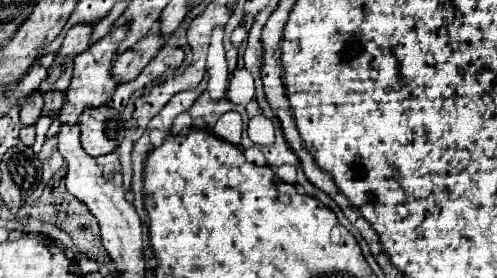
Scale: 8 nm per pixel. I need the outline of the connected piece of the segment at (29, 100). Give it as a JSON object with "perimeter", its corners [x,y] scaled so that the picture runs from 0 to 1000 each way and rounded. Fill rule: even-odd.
{"perimeter":[[[66,331],[62,345],[50,353],[46,388],[42,388],[42,446],[58,453],[58,446],[74,446],[78,417],[87,403],[87,338],[82,331]]]}

